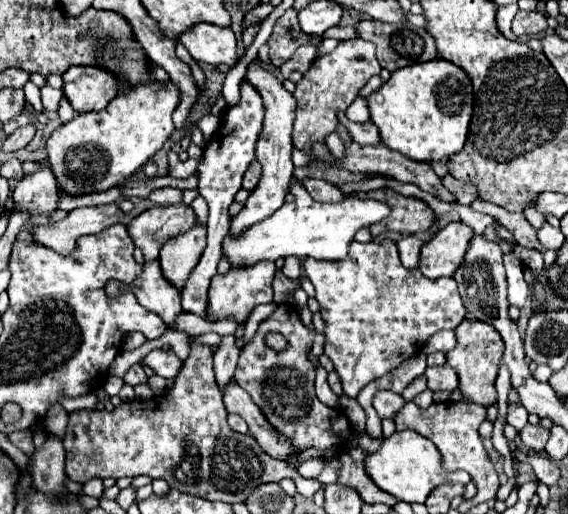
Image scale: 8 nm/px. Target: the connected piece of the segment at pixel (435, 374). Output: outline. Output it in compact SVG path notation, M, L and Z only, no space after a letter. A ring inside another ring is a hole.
M448 363L440 367L428 367L426 377L428 377L430 391L456 391L458 389L458 375Z

